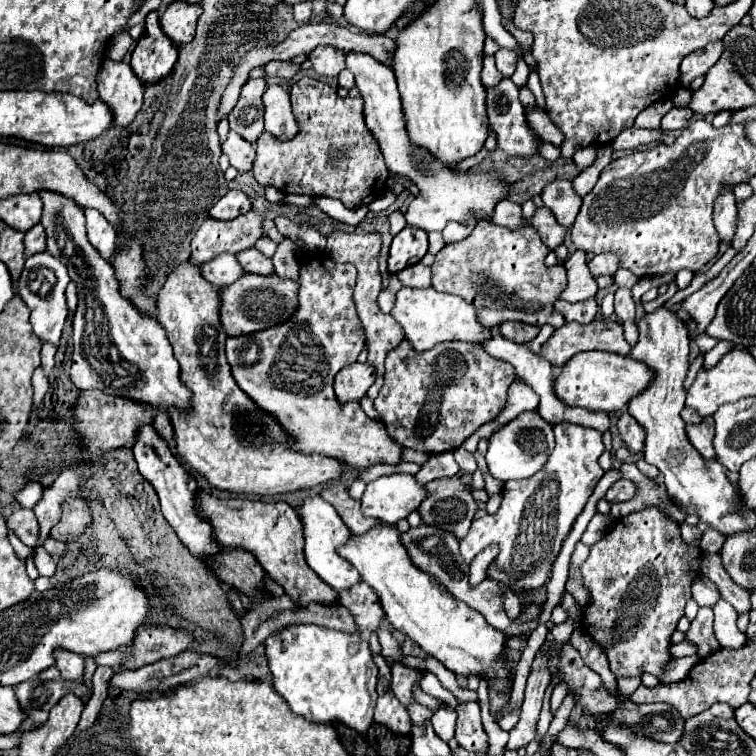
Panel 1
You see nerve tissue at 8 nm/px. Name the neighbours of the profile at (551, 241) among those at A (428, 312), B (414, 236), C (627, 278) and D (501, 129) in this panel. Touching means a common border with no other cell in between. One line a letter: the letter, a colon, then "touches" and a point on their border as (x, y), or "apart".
A: apart
B: apart
C: apart
D: apart

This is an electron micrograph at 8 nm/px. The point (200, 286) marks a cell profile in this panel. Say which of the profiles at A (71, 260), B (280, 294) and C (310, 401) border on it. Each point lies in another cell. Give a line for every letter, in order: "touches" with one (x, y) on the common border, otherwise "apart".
A: touches (177, 363)
B: touches (218, 314)
C: touches (272, 413)

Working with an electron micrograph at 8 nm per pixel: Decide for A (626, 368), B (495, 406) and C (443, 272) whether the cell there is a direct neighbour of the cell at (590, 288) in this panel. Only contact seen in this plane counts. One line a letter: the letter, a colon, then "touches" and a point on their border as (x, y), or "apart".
A: apart
B: apart
C: touches (566, 282)

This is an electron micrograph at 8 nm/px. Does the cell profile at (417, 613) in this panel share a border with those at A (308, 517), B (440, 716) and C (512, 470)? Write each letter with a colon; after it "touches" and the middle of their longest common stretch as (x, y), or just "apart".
A: touches (347, 559)
B: apart
C: apart

